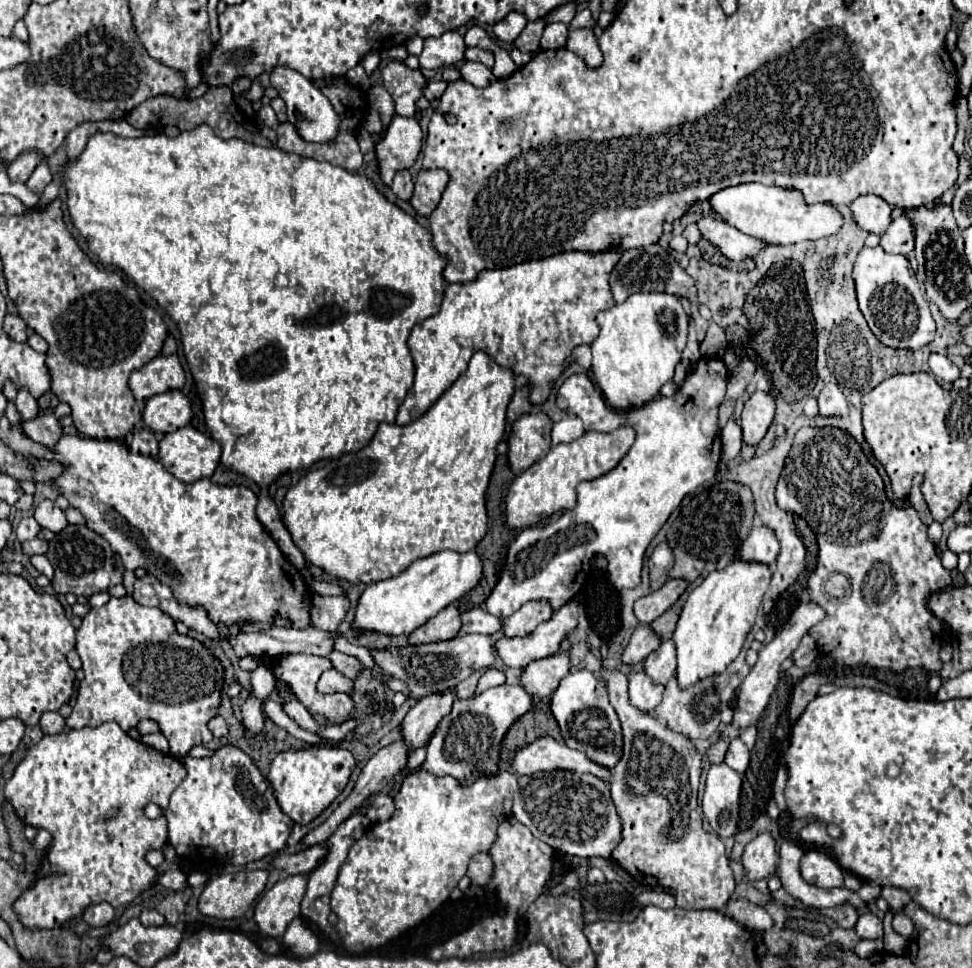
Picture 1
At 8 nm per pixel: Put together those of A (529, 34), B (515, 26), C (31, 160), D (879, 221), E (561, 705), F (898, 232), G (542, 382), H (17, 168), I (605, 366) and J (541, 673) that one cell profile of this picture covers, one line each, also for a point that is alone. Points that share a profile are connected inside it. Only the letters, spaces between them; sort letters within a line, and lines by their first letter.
A
B
C H
D
E
F
G
I
J

